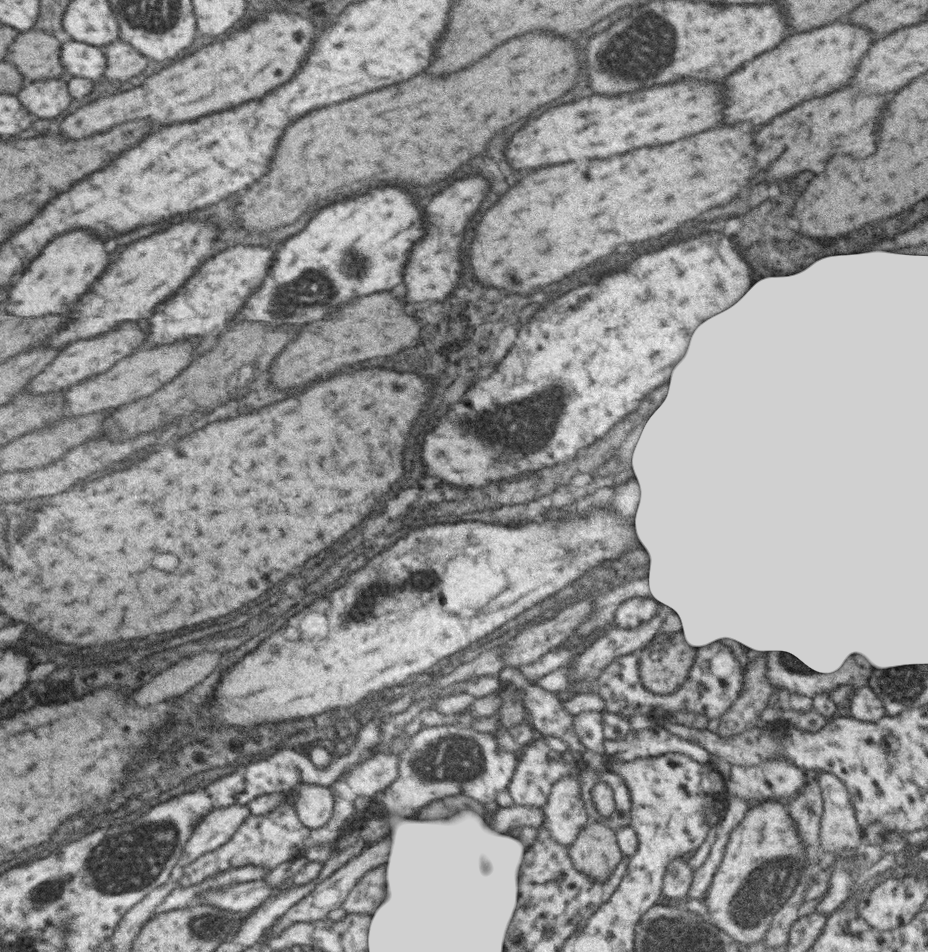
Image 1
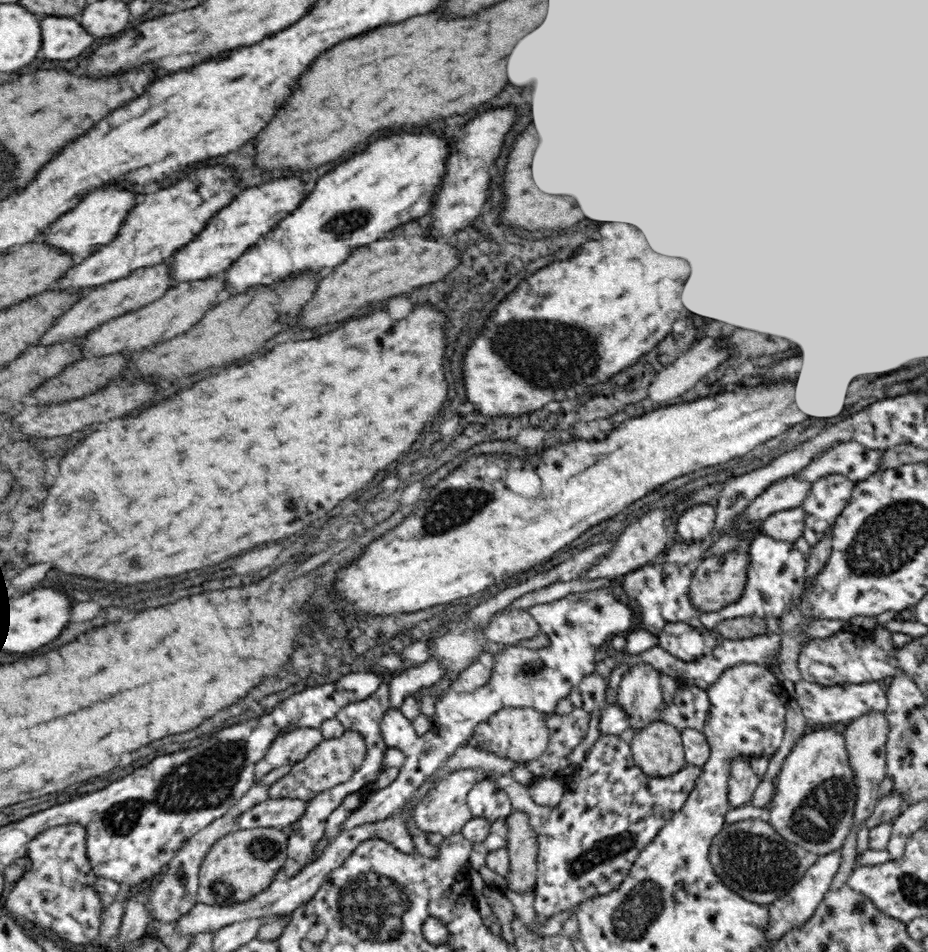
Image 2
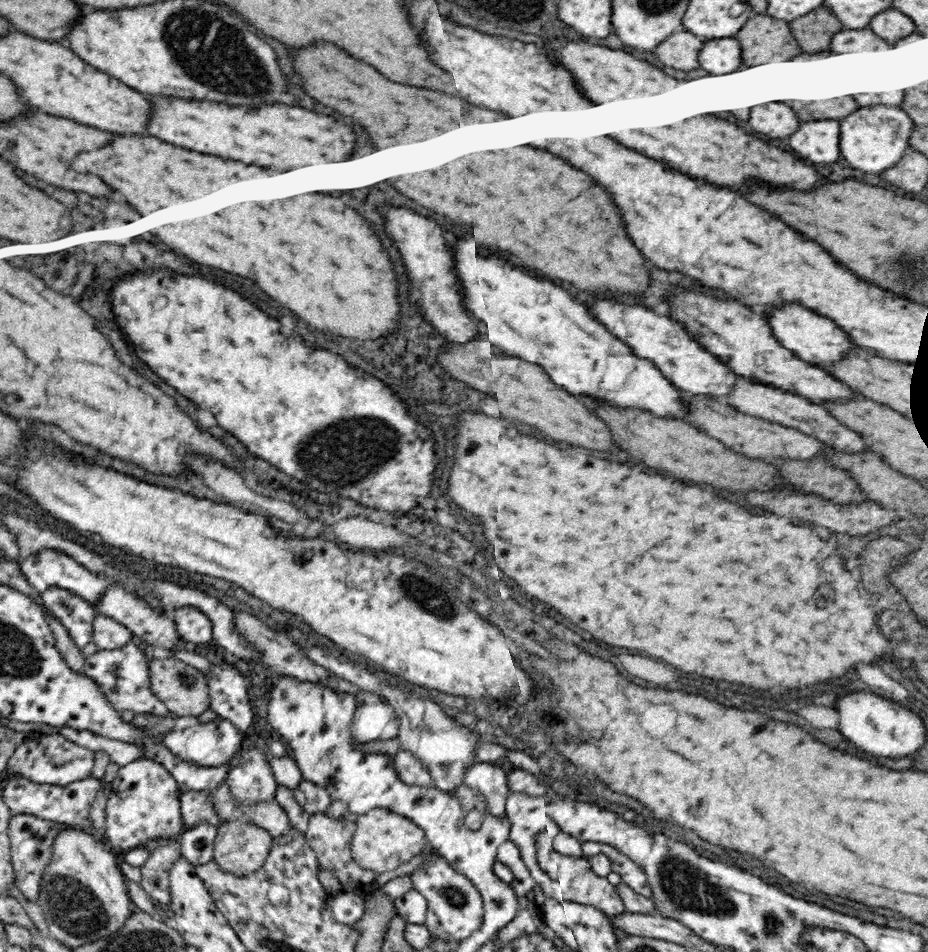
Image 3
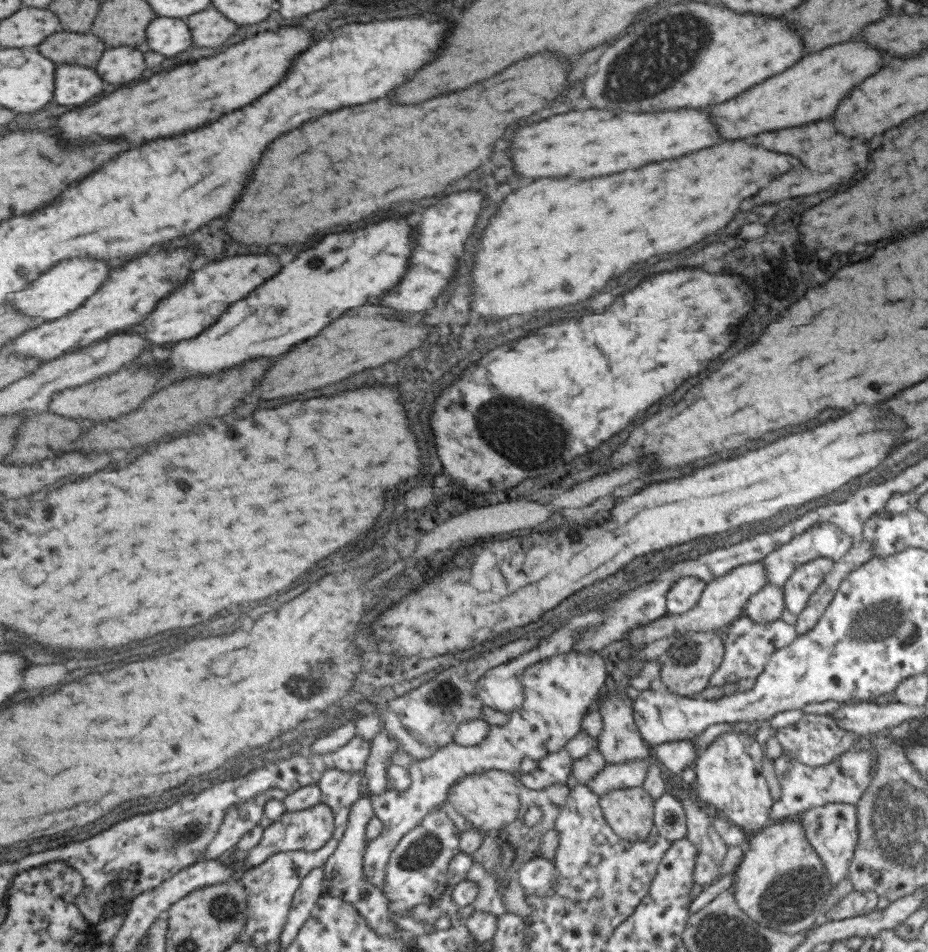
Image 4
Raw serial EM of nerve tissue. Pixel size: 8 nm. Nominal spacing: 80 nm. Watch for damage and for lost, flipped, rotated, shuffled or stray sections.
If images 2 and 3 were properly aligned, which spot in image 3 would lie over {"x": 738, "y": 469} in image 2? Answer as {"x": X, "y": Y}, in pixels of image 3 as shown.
{"x": 152, "y": 573}

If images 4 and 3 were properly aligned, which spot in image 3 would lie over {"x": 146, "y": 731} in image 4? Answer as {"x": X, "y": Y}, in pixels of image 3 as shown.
{"x": 729, "y": 784}

